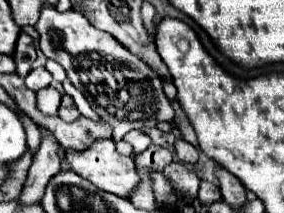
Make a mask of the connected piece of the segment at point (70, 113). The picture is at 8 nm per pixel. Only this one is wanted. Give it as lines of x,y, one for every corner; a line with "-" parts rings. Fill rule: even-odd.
64,95
62,97
62,103
60,103
60,109
58,109
58,117
60,119
64,119
64,121
76,121
78,117
80,117
80,111
76,109
76,105
74,105
74,101
72,101
72,97
68,97
68,95

